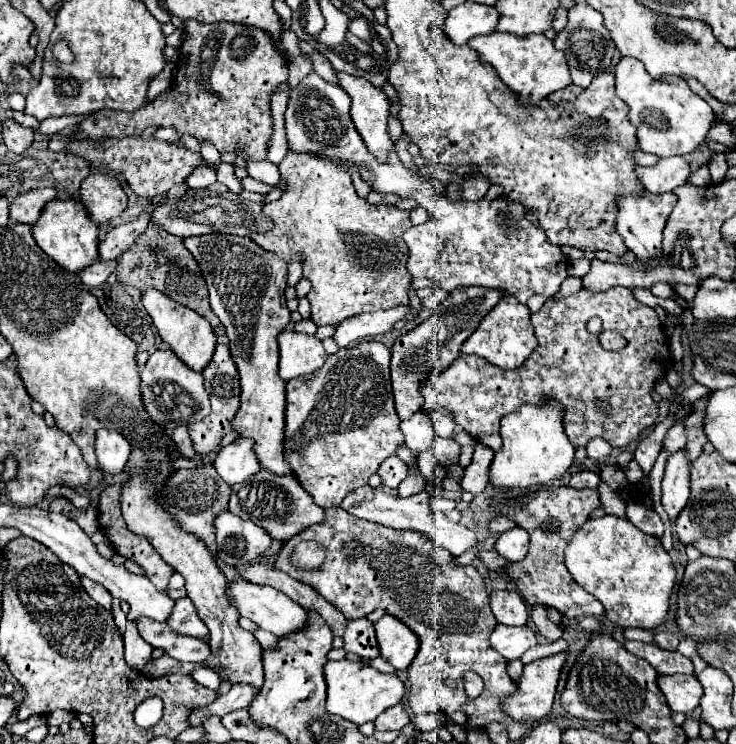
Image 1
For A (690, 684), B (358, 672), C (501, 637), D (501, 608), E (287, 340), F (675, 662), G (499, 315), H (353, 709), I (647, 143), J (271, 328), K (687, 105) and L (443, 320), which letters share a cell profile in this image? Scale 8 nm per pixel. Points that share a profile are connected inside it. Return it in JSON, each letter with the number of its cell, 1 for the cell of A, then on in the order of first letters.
{"A":1,"B":2,"C":3,"D":4,"E":5,"F":6,"G":7,"H":2,"I":8,"J":9,"K":8,"L":10}

